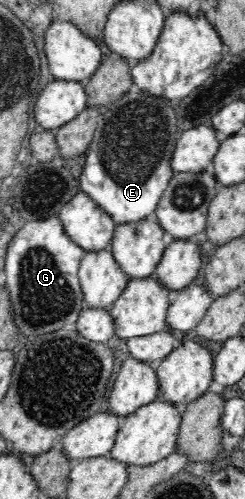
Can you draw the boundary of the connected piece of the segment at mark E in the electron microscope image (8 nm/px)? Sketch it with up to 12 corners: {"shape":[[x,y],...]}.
{"shape":[[133,83],[99,107],[82,191],[116,226],[172,179],[173,100]]}

